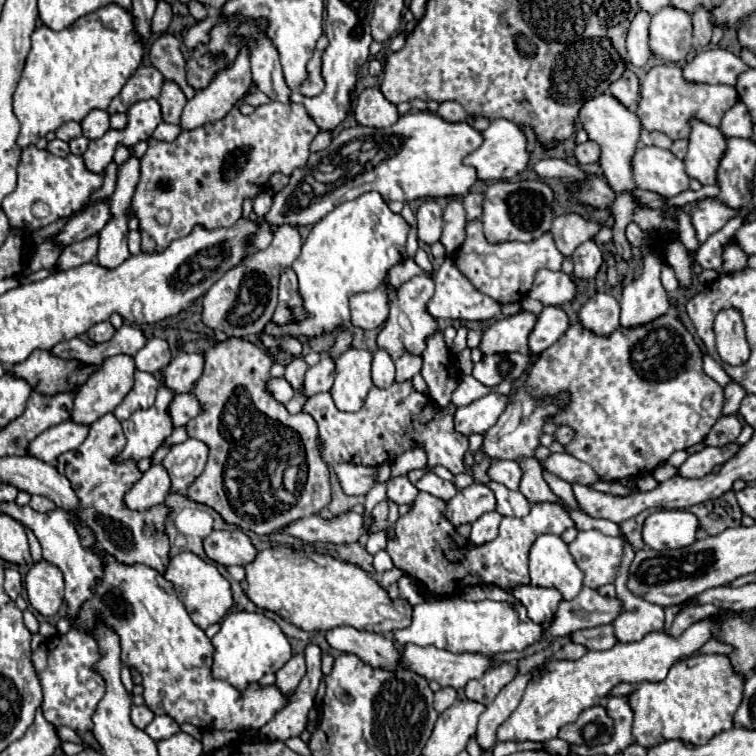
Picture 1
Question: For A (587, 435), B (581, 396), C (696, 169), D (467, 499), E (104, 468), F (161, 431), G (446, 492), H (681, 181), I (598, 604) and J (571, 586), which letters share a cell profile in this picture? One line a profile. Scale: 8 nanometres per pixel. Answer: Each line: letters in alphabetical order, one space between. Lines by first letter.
A B
C
D
E
F
G
H
I
J

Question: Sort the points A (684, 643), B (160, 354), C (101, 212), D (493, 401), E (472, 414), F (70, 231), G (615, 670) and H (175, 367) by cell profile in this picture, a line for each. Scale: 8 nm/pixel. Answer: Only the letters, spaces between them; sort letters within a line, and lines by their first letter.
A G
B
C F
D E
H

